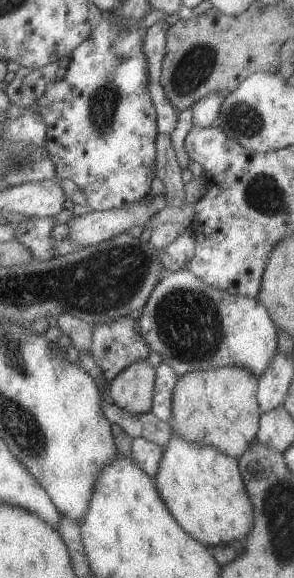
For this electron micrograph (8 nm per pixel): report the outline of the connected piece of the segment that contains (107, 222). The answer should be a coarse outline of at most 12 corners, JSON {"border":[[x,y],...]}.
{"border":[[149,195],[120,210],[87,210],[66,238],[84,248],[145,227],[167,205]]}

